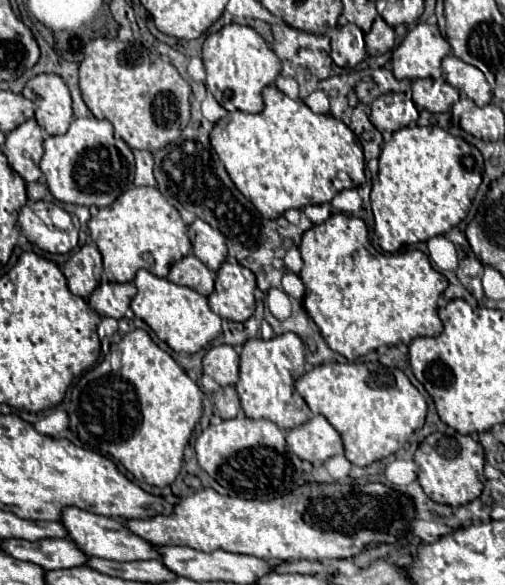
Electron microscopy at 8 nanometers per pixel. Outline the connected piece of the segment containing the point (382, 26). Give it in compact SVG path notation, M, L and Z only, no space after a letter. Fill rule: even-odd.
M376 17L372 29L364 35L364 41L368 55L384 55L394 47L394 29L386 25L382 17Z

